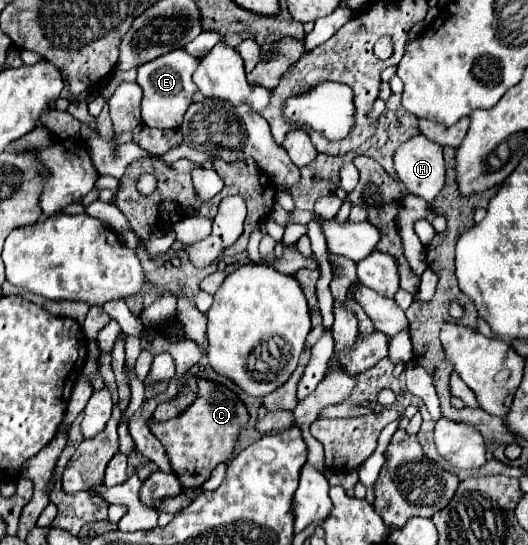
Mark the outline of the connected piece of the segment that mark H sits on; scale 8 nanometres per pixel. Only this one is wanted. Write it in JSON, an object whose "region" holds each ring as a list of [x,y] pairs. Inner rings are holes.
{"region":[[[422,135],[410,137],[396,149],[394,169],[408,193],[428,203],[444,187],[442,147]]]}

